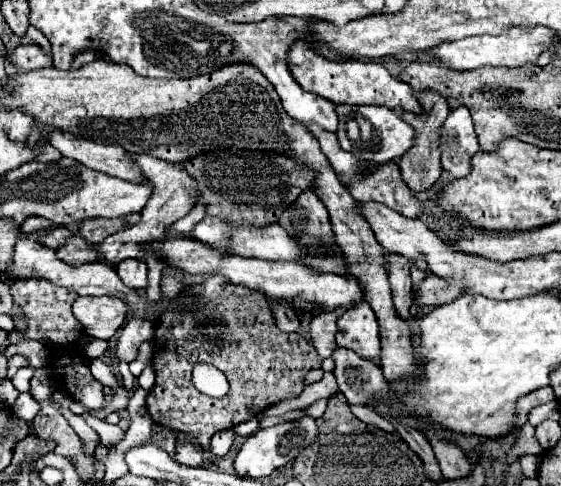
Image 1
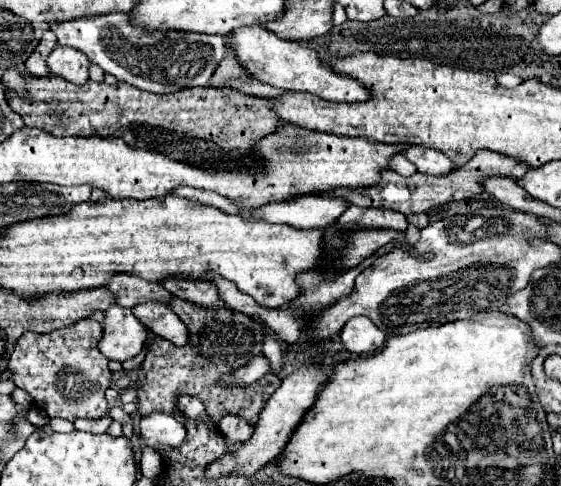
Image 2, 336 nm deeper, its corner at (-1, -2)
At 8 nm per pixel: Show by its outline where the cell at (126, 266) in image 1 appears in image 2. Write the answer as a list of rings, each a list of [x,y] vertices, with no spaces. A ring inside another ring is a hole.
[[[139,304],[133,308],[137,320],[141,320],[153,334],[169,340],[175,346],[185,346],[189,340],[187,326],[175,316],[175,312],[163,304]]]

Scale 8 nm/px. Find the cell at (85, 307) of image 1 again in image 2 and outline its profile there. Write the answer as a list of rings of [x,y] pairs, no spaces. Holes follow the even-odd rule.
[[[113,304],[105,312],[105,328],[103,338],[99,342],[99,350],[109,360],[125,362],[135,358],[147,342],[147,328],[135,320],[129,308]]]

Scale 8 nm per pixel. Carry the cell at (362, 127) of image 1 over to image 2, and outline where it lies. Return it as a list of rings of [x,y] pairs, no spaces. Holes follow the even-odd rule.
[[[409,146],[407,152],[403,152],[403,156],[409,162],[413,162],[421,174],[427,174],[427,176],[445,176],[457,170],[457,166],[447,156],[443,156],[443,152],[435,152],[431,148]]]

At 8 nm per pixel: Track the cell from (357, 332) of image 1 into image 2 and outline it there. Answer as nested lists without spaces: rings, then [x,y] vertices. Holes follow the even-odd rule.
[[[367,316],[351,318],[343,326],[339,338],[351,354],[373,354],[385,346],[385,332],[367,320]]]

